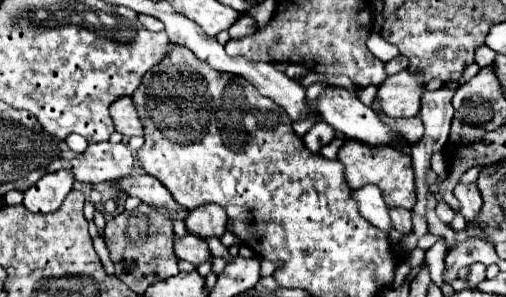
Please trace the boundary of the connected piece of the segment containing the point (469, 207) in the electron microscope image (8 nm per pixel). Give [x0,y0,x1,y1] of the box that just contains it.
[455,183,481,223]

